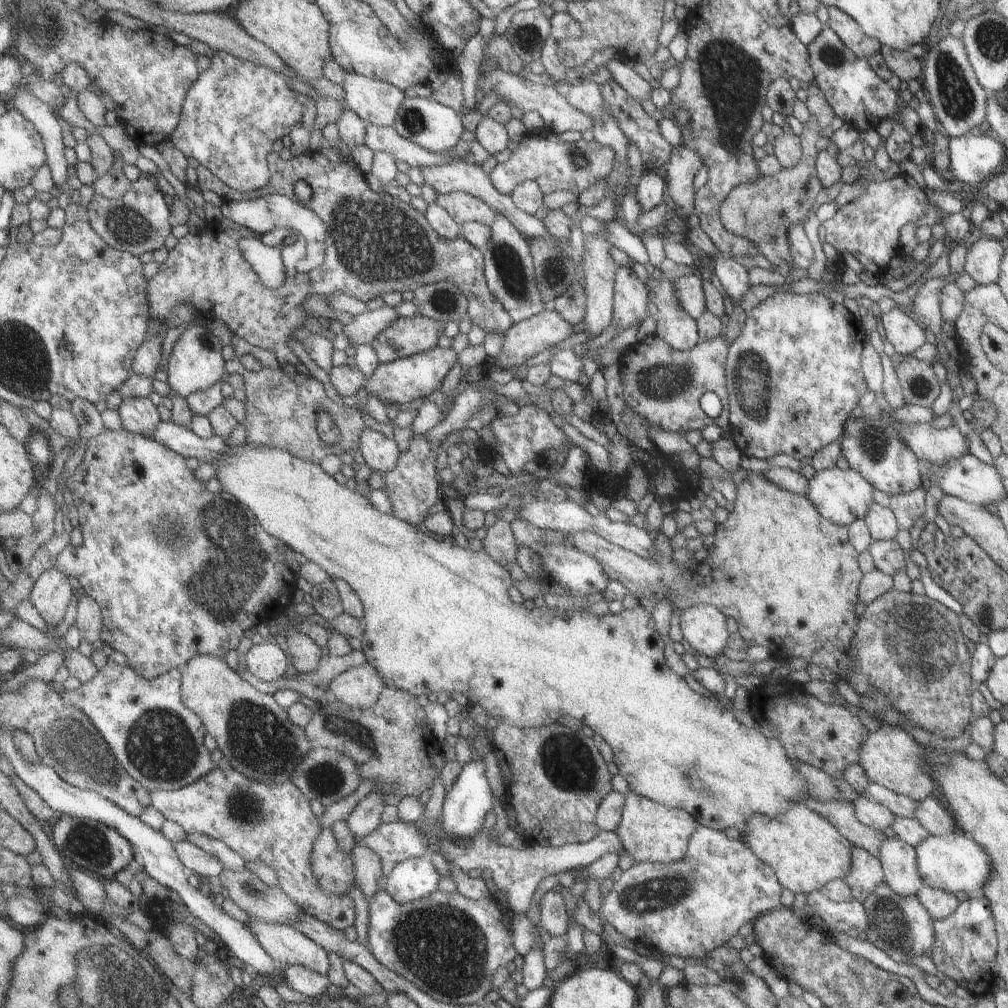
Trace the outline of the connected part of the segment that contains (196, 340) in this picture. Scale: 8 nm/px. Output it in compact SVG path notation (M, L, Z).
M192 326L177 340L167 366L168 382L173 386L173 396L188 398L195 392L205 391L221 382L226 374L226 361L222 340L207 326Z

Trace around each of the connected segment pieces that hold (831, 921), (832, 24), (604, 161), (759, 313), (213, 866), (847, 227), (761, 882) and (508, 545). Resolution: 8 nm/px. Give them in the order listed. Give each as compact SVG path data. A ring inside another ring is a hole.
M818 891L807 894L807 904L824 920L827 932L843 931L846 933L853 926L860 932L867 927L867 914L863 903L856 899L834 902Z
M828 7L829 28L832 29L842 42L858 57L867 59L881 50L881 42L866 36L855 20L842 10Z
M540 128L533 131L528 138L522 139L508 160L498 163L490 172L489 177L494 188L508 195L518 183L533 180L538 183L544 194L557 190L570 190L580 195L597 180L606 177L615 164L615 152L602 146L596 139L591 141L563 141L558 133Z
M777 288L776 292L769 296L758 306L745 312L747 319L740 334L729 344L727 361L725 364L725 377L727 380L727 393L729 398L729 436L746 456L755 456L760 459L768 459L774 454L786 454L797 460L810 458L816 450L824 448L826 444L834 442L842 437L845 422L857 412L857 405L860 398L866 394L867 386L864 382L864 375L860 370L860 354L866 344L864 336L866 333L861 325L861 320L856 318L843 304L832 302L830 298L822 293L814 292L809 294L798 294L796 291L781 291Z
M176 841L175 845L185 865L198 875L219 879L226 870L220 857L206 852L192 841Z
M906 172L884 179L881 182L870 181L864 176L858 176L854 184L861 183L863 191L854 199L838 209L832 218L824 220L818 227L818 238L822 244L830 244L837 252L837 269L835 276L841 278L843 265L842 254L848 252L855 256L863 265L864 270L875 274L885 275L889 268L890 258L899 254L899 234L906 224L918 226L941 225L945 229L946 241L951 244L962 242L973 235L973 225L966 216L965 211L955 214L938 212L934 204L930 204L924 190L916 183L914 178Z
M700 825L689 838L681 859L671 863L634 862L614 883L609 894L601 900L604 922L609 922L636 944L652 946L659 954L680 956L687 961L702 962L716 947L726 944L746 922L782 908L780 894L783 886L774 870L762 862L740 839L726 837L725 831Z
M500 514L493 526L489 527L481 542L483 549L506 570L510 562L515 562L519 546L515 541L511 524L502 519Z

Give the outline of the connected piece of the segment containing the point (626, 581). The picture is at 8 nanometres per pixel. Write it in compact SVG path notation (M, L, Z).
M749 471L748 477L737 484L734 510L723 524L716 527L715 540L706 559L690 571L687 566L680 568L674 563L670 538L661 530L654 543L657 556L652 558L609 543L590 531L571 532L565 538L569 539L572 548L598 560L609 580L621 582L636 598L655 595L659 602L664 596L670 596L674 602L673 610L684 610L700 603L714 605L722 614L736 620L738 632L750 646L766 646L776 659L800 659L806 665L826 666L837 675L837 680L844 679L849 683L855 667L851 642L859 622L854 612L863 577L857 559L859 552L849 543L847 525L826 520L806 496L780 490L760 473Z

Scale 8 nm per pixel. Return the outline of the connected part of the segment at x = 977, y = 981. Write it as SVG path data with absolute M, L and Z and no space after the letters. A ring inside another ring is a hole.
M972 894L958 905L950 916L933 919L935 941L929 950L937 970L956 981L976 997L991 990L997 973L994 962L997 953L997 932L990 903L986 897Z

